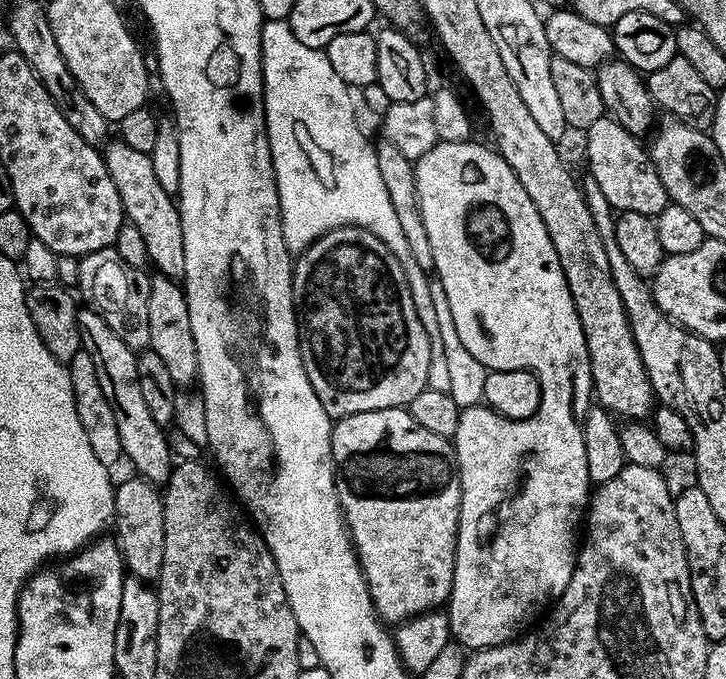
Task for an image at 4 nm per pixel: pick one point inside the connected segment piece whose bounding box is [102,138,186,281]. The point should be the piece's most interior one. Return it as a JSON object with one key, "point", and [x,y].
{"point":[147,205]}

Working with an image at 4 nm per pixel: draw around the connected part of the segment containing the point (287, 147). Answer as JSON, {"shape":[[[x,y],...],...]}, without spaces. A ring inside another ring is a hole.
{"shape":[[[265,20],[260,45],[264,63],[264,121],[268,127],[270,154],[280,199],[282,234],[288,251],[293,254],[305,252],[319,236],[335,228],[365,228],[370,230],[370,234],[382,238],[382,242],[386,242],[386,250],[390,250],[390,254],[398,258],[402,274],[406,274],[406,286],[410,286],[410,298],[414,298],[418,322],[422,322],[422,330],[426,330],[426,338],[430,338],[428,387],[450,392],[449,370],[442,348],[441,331],[438,330],[437,315],[433,299],[430,298],[430,276],[418,266],[409,249],[409,243],[406,242],[397,212],[393,209],[385,183],[378,172],[378,158],[373,141],[368,141],[367,134],[360,129],[360,124],[356,121],[356,108],[352,105],[353,93],[348,84],[342,82],[342,78],[338,78],[334,66],[330,66],[327,51],[298,42],[287,20]]]}

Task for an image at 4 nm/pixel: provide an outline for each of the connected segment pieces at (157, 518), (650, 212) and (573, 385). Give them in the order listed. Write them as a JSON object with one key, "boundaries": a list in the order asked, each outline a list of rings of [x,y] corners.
{"boundaries":[[[[132,474],[129,480],[124,480],[114,488],[114,539],[120,549],[120,557],[124,560],[125,569],[131,575],[145,582],[156,582],[160,579],[162,570],[162,553],[166,551],[166,526],[164,525],[164,498],[161,489],[149,480]]],[[[605,118],[586,129],[588,135],[587,171],[598,182],[606,202],[617,213],[634,211],[655,218],[670,202],[662,178],[658,178],[651,155],[639,139],[627,132],[617,120]]],[[[475,139],[462,142],[439,141],[433,148],[426,150],[426,154],[422,154],[422,158],[415,161],[414,164],[417,198],[420,201],[422,221],[426,224],[427,237],[430,238],[430,250],[433,251],[434,272],[439,277],[443,289],[446,290],[446,299],[450,304],[455,329],[458,330],[458,336],[462,342],[471,345],[472,336],[492,336],[488,340],[487,367],[489,369],[501,367],[531,370],[540,383],[542,398],[535,414],[525,420],[511,420],[487,406],[465,408],[460,414],[458,430],[454,437],[455,465],[460,474],[460,525],[456,535],[452,595],[446,605],[446,611],[448,623],[452,625],[453,637],[468,650],[493,648],[499,644],[513,643],[531,625],[528,623],[536,615],[539,617],[566,590],[575,568],[578,533],[581,531],[590,499],[590,481],[586,470],[586,442],[582,442],[582,434],[584,433],[584,415],[594,400],[590,358],[586,350],[586,338],[582,334],[582,322],[578,322],[578,310],[574,306],[574,298],[570,298],[570,286],[566,286],[566,278],[562,274],[562,266],[558,262],[554,242],[550,242],[550,234],[546,234],[546,226],[542,222],[538,210],[534,206],[534,202],[530,202],[530,194],[526,194],[526,190],[522,190],[522,182],[518,182],[514,170],[510,170],[510,166],[500,157],[495,147],[488,145],[487,148],[484,144],[476,143]]]]}

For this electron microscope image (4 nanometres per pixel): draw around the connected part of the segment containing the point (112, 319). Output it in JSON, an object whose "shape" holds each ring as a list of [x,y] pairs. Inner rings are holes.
{"shape":[[[116,247],[87,252],[79,257],[78,292],[83,303],[92,308],[134,350],[144,350],[150,345],[150,286],[152,281],[144,268],[131,268],[122,262]]]}

